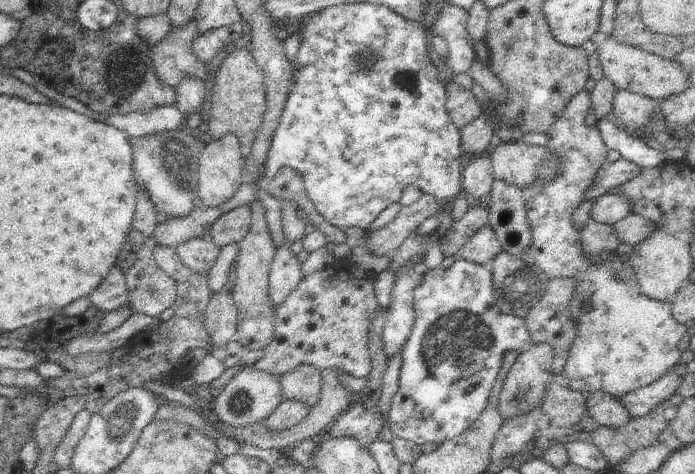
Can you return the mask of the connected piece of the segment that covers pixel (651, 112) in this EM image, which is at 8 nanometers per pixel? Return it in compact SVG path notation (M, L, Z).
M618 90L613 98L611 117L623 128L644 129L661 110L661 100L632 91Z

